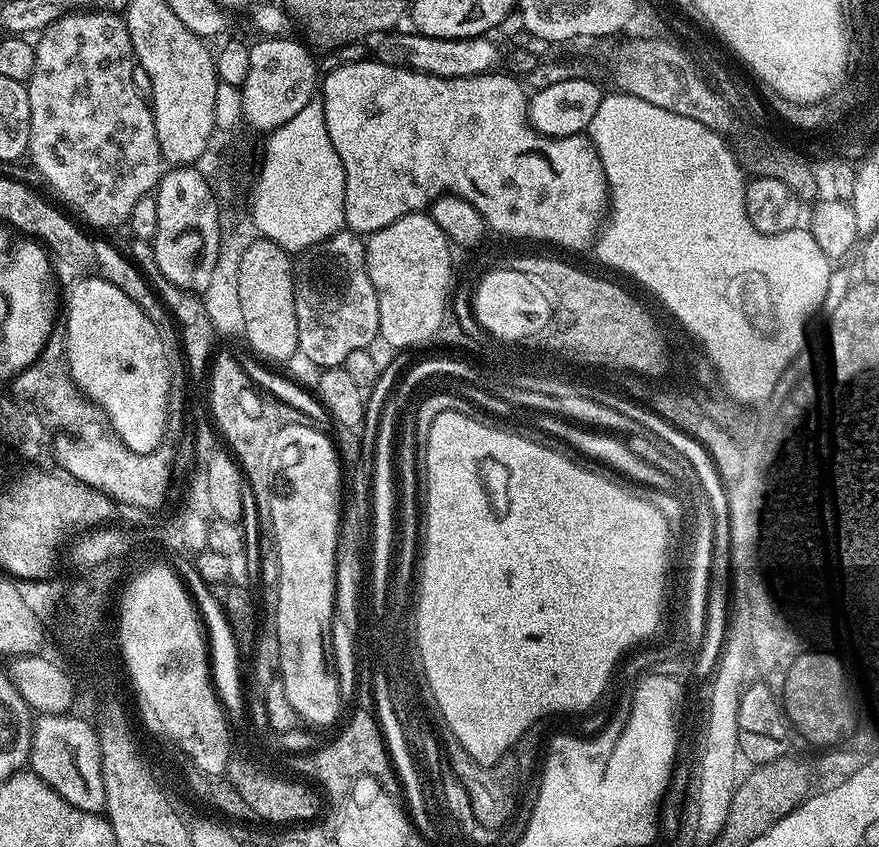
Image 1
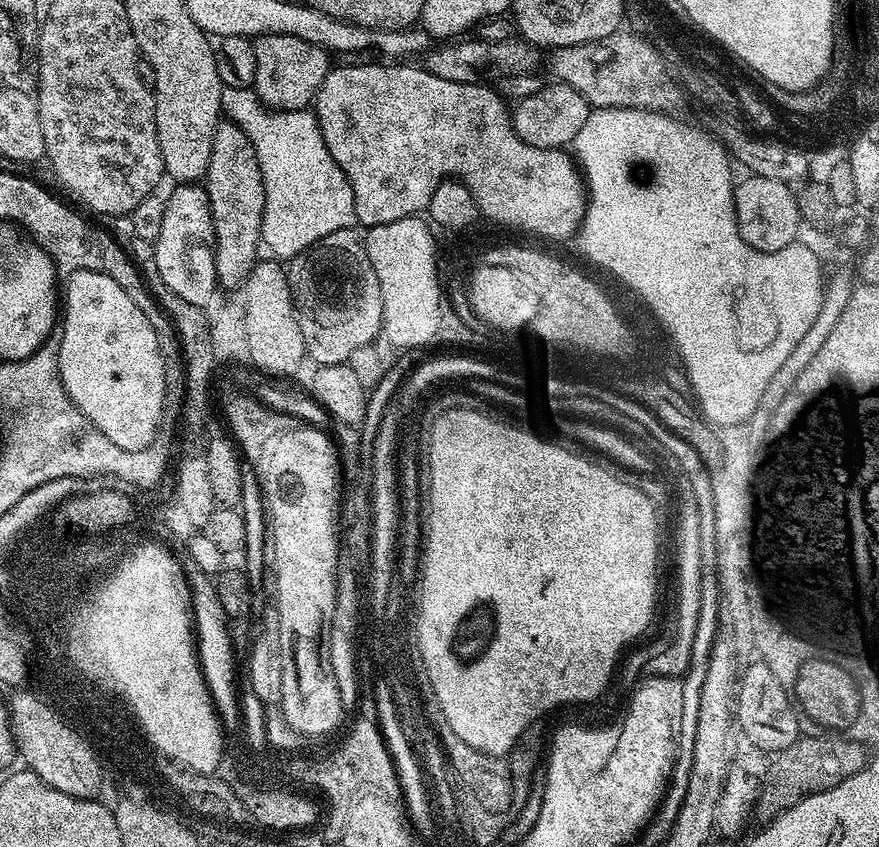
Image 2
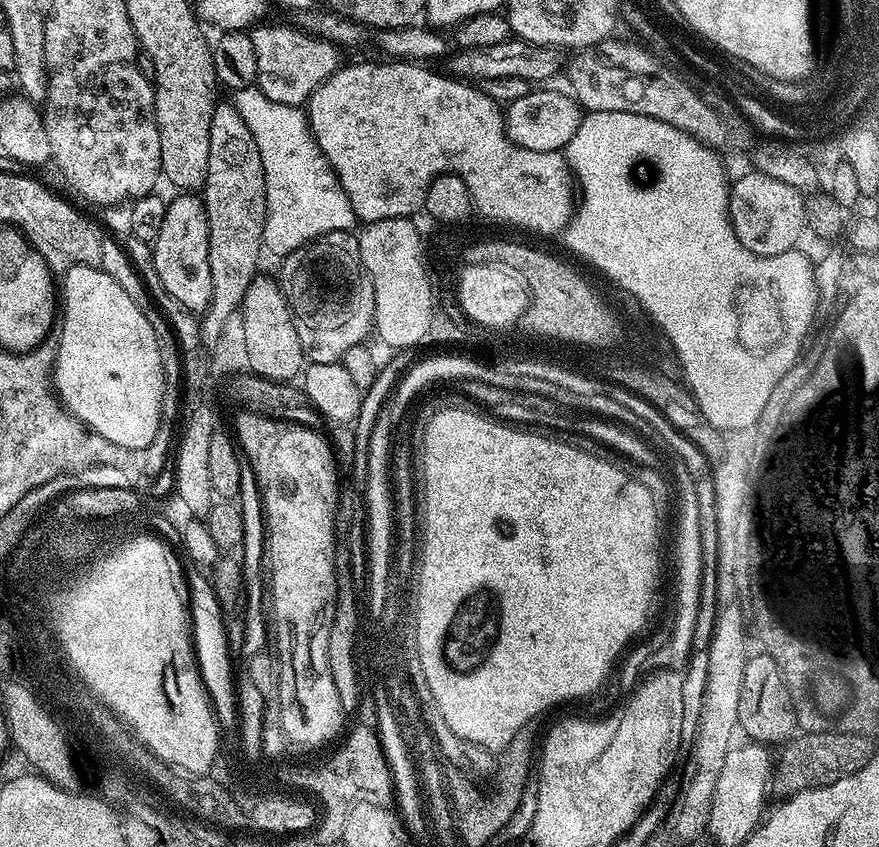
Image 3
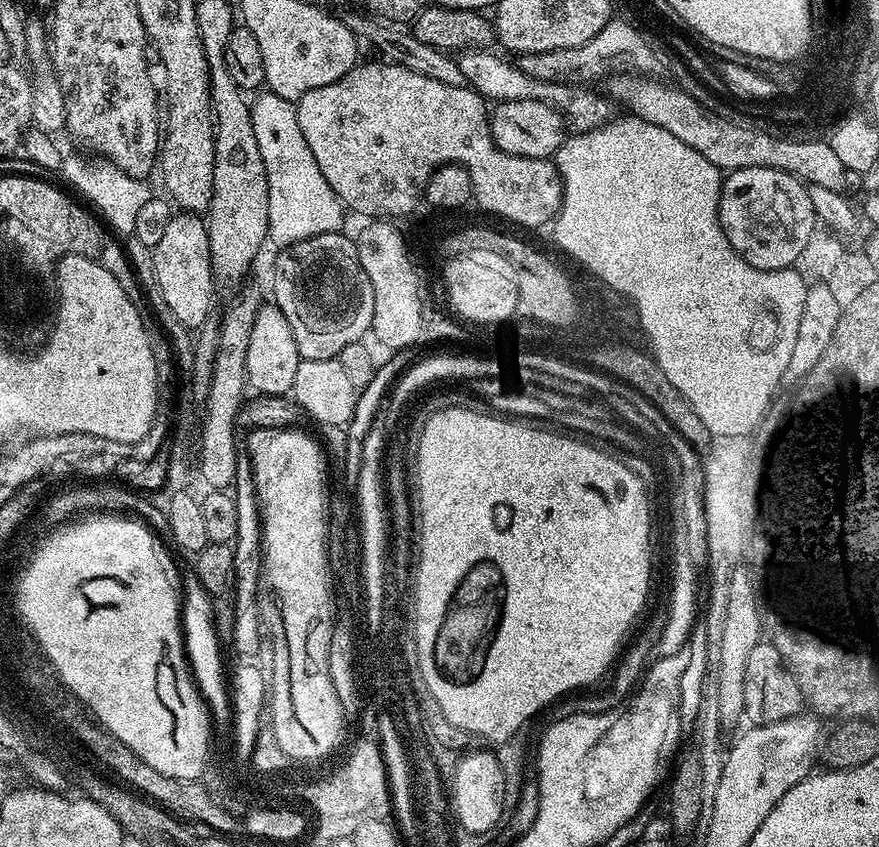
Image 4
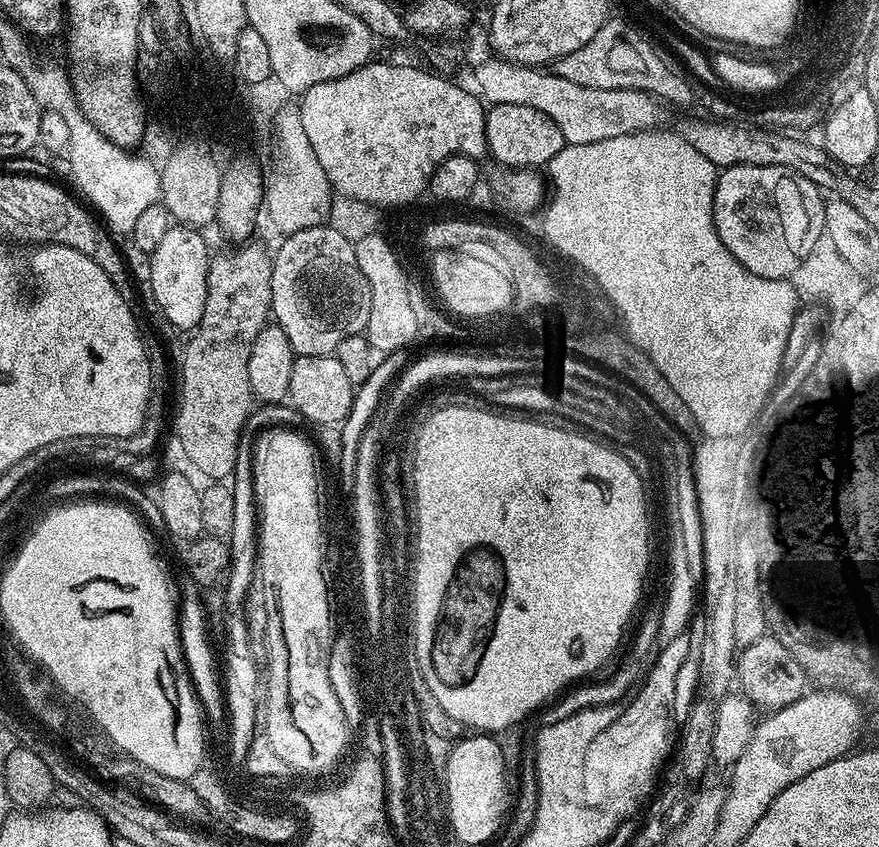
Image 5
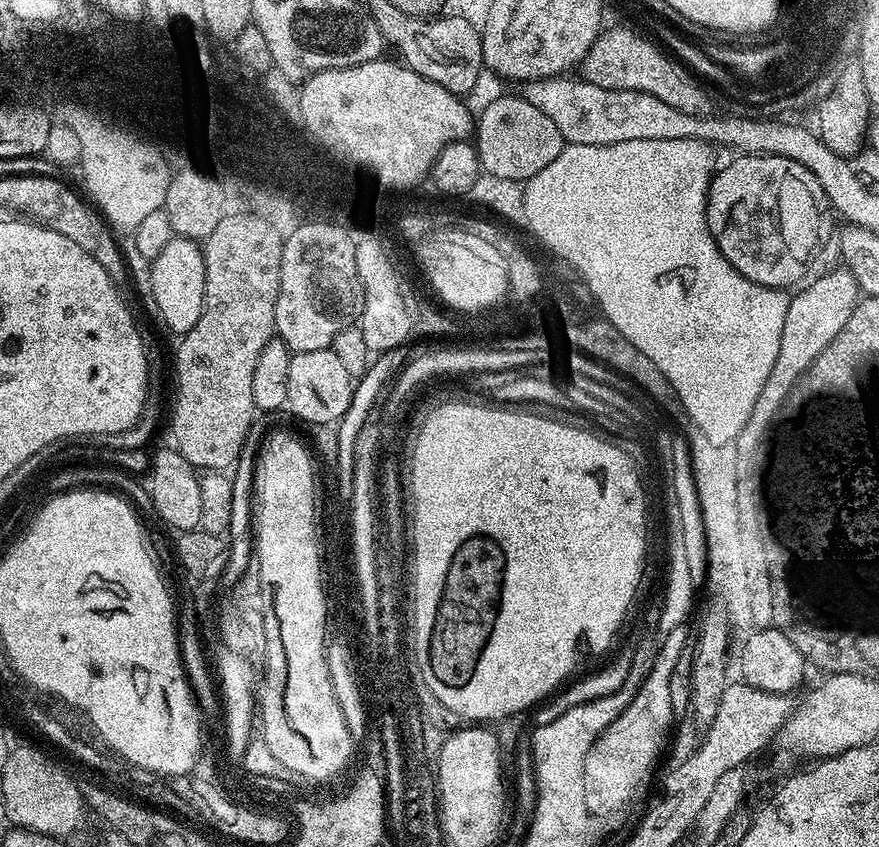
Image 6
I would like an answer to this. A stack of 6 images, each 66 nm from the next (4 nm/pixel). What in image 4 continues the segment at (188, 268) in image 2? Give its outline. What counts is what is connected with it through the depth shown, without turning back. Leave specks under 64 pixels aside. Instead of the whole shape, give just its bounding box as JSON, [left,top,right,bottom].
[151,211,213,330]

